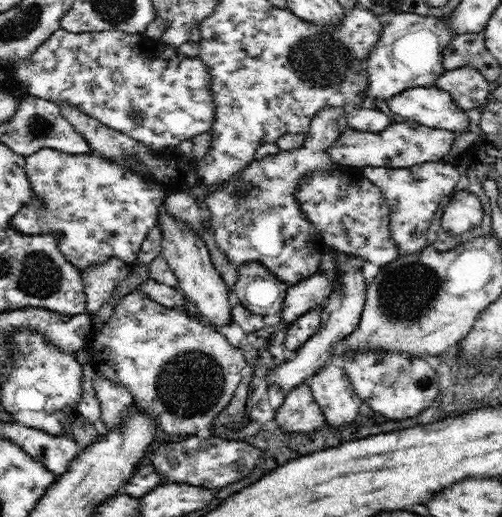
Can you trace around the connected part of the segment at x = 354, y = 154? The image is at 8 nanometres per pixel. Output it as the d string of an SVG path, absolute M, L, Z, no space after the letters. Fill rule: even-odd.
M407 119L406 122L391 122L386 130L379 133L362 132L347 127L328 152L330 160L337 166L413 169L416 165L442 160L451 150L456 137L457 134L451 133L451 131L433 129Z

